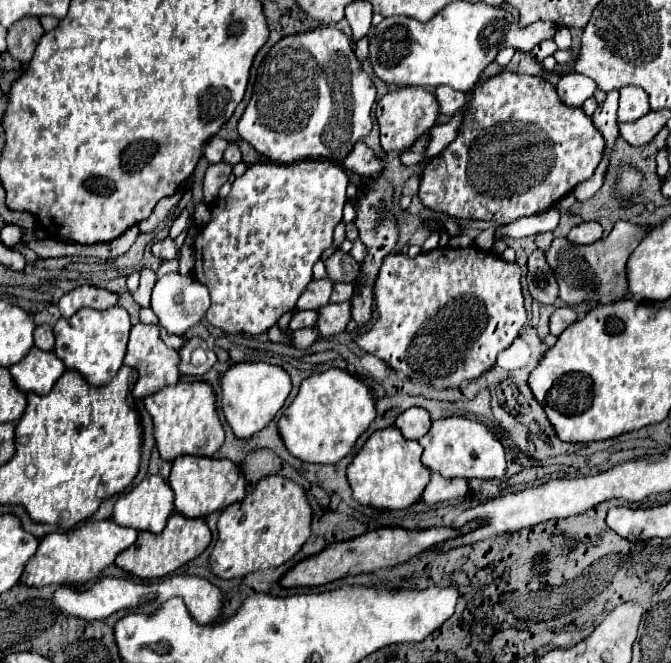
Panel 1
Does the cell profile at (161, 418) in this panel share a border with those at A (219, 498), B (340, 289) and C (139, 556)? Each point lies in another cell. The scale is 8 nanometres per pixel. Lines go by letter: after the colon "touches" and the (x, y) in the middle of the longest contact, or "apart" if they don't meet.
A: touches (191, 455)
B: apart
C: apart

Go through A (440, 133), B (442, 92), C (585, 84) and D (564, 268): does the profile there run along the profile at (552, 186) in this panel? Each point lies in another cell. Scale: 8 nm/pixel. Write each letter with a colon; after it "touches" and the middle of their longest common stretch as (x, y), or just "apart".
A: touches (456, 134)
B: touches (466, 102)
C: touches (562, 100)
D: apart

